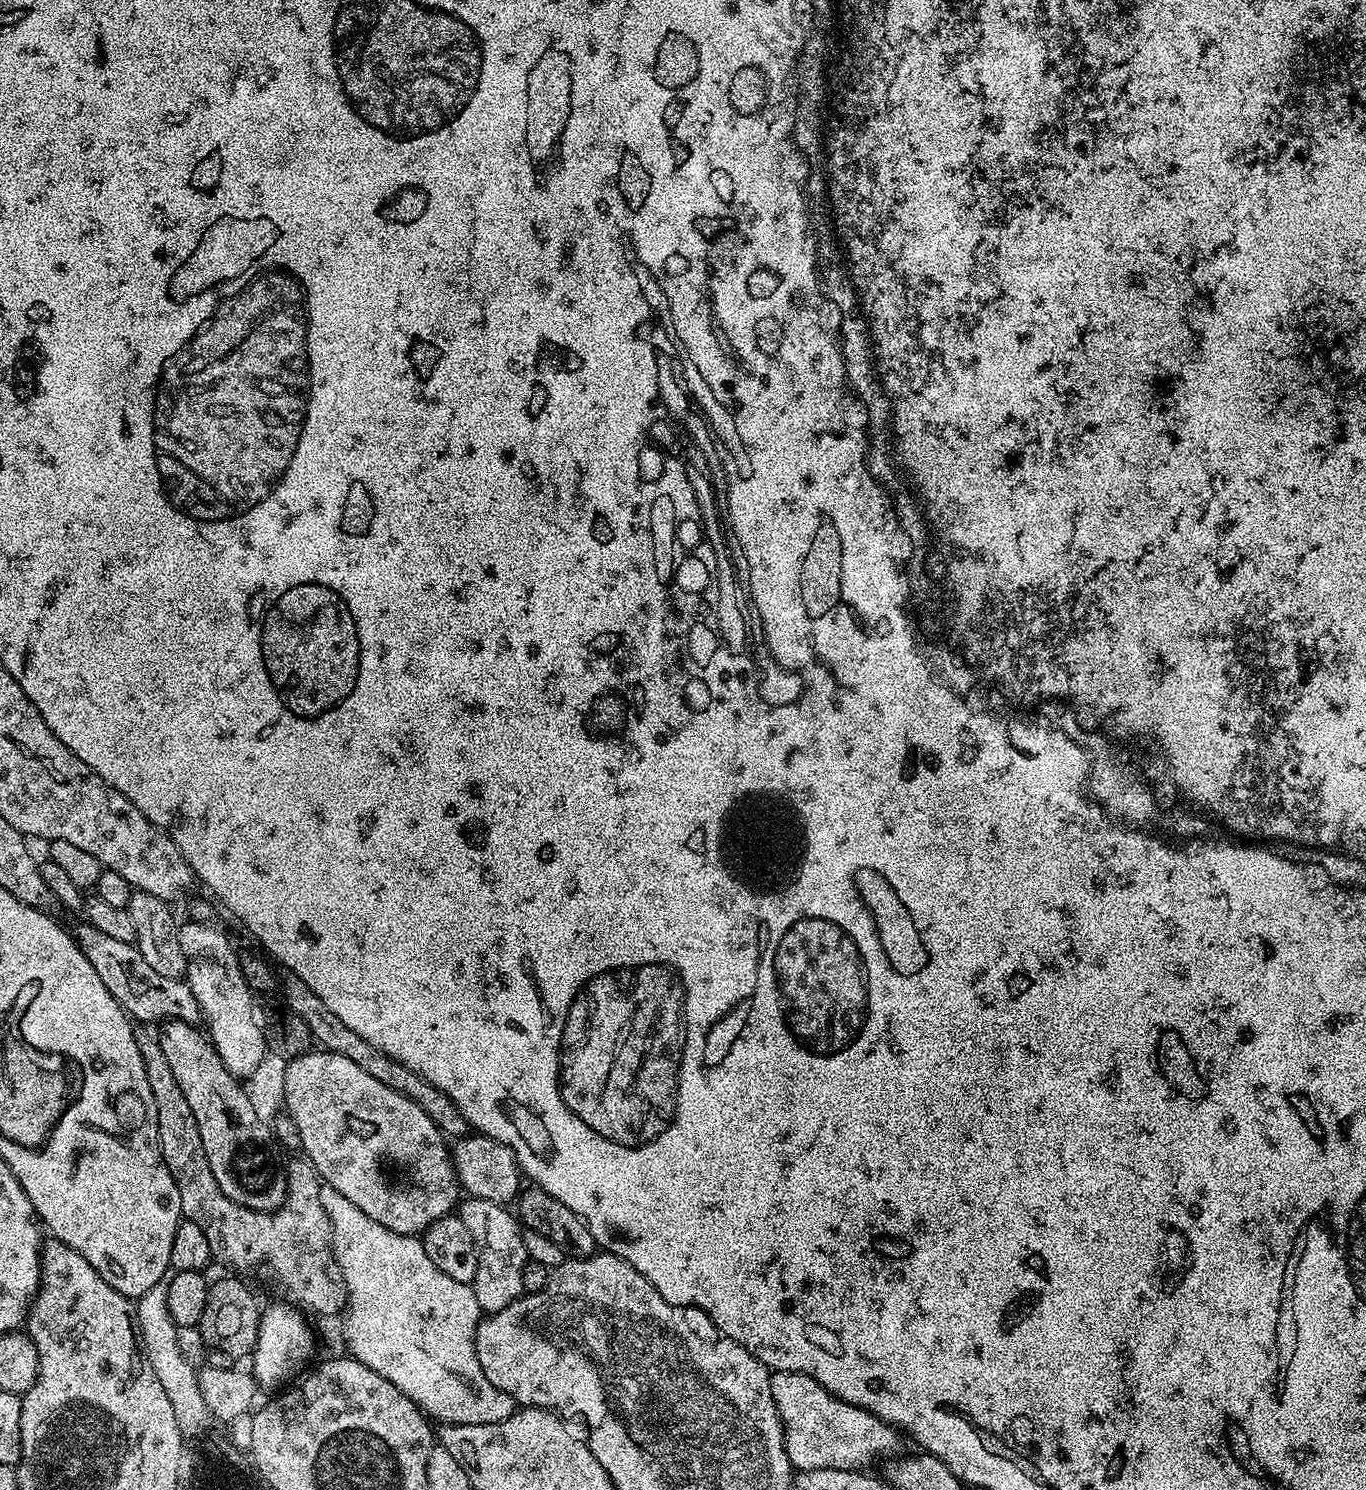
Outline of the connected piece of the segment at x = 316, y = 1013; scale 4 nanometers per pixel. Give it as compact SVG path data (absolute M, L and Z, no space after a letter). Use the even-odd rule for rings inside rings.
M291 974L285 975L285 977L285 980L283 977L279 981L278 988L281 993L284 991L284 996L288 999L287 1011L293 1016L302 1018L302 1022L306 1022L306 1026L310 1026L312 1039L321 1049L334 1054L342 1054L342 1058L350 1058L350 1062L362 1066L362 1070L366 1070L366 1074L378 1078L378 1082L382 1082L382 1086L390 1086L390 1090L398 1090L398 1094L410 1098L410 1102L422 1106L422 1110L426 1110L426 1114L430 1114L430 1118L440 1127L445 1137L463 1138L469 1135L470 1129L462 1110L458 1110L458 1106L454 1106L454 1102L450 1102L450 1098L446 1098L446 1094L442 1094L442 1090L430 1086L430 1082L426 1082L421 1076L414 1074L414 1070L406 1070L406 1066L402 1066L386 1054L374 1050L374 1046L370 1046L370 1042L366 1042L366 1038L362 1038L362 1034L350 1030L350 1026L346 1026L346 1022L342 1022L342 1018L338 1018L338 1014L332 1013L326 1007L326 1002L322 1002L322 998L318 998L318 994L314 994L314 990L310 990L310 986L306 986L306 982L302 982L302 978Z

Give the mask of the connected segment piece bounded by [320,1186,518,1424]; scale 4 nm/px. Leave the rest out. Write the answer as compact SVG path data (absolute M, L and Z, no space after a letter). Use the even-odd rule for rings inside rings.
M327 1186L321 1187L320 1198L322 1206L326 1210L326 1218L332 1223L332 1257L336 1259L342 1270L342 1278L348 1291L348 1303L342 1316L344 1340L348 1343L347 1355L351 1359L370 1366L370 1370L382 1374L382 1378L386 1378L386 1382L394 1382L394 1386L398 1386L400 1393L414 1401L425 1416L440 1424L493 1424L514 1415L518 1407L516 1400L510 1398L510 1394L495 1388L486 1378L486 1374L478 1362L476 1328L480 1325L482 1313L472 1285L454 1282L454 1278L442 1274L442 1270L438 1270L438 1266L434 1266L434 1262L430 1262L430 1257L427 1256L424 1249L423 1239L394 1234L394 1230L386 1230L386 1226L382 1226L382 1222L374 1222L374 1218L370 1218L370 1214L362 1214L362 1210L358 1210L358 1206L354 1206L354 1202L350 1202L350 1198L342 1198L342 1194L338 1194L338 1190Z

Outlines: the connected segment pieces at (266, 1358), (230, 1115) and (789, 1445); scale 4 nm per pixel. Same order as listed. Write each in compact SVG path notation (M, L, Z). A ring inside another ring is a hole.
M272 1304L269 1308L267 1305L260 1314L256 1347L250 1353L250 1371L261 1389L283 1389L291 1376L299 1377L309 1367L308 1359L312 1356L312 1347L315 1346L316 1340L312 1337L311 1326L304 1321L305 1313L289 1304Z
M169 1019L163 1028L160 1049L166 1054L170 1074L174 1074L174 1082L178 1082L178 1090L182 1090L186 1106L190 1106L190 1114L194 1114L214 1182L218 1182L222 1194L238 1206L255 1212L276 1211L284 1204L288 1182L281 1169L280 1172L276 1169L276 1160L272 1157L273 1129L255 1114L245 1085L223 1065L215 1046L197 1025Z
M772 1372L772 1393L780 1421L784 1424L786 1454L793 1469L842 1470L867 1469L871 1460L887 1457L896 1448L897 1429L864 1408L848 1404L827 1390L814 1378L801 1372Z

